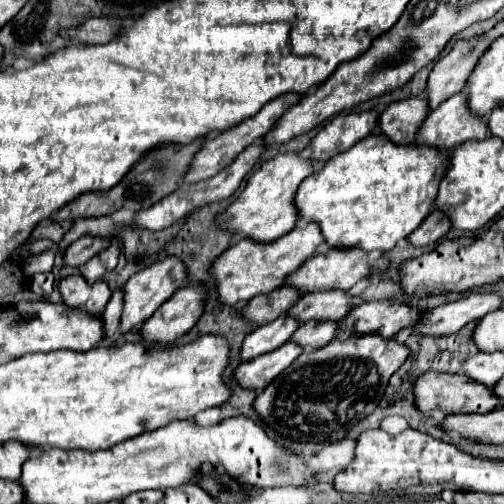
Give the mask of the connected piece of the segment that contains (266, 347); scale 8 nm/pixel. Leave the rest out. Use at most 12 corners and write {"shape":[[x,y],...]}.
{"shape":[[292,316],[258,326],[244,338],[242,360],[286,344],[300,322]]}

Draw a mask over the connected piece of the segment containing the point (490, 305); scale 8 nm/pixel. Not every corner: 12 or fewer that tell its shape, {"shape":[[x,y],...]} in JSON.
{"shape":[[472,292],[438,306],[420,334],[452,334],[502,306],[496,292]]}

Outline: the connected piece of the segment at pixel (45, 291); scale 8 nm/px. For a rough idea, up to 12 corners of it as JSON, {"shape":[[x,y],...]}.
{"shape":[[52,272],[38,273],[29,279],[29,289],[48,296],[54,286]]}

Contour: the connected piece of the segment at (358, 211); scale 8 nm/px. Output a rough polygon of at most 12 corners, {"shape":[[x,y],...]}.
{"shape":[[372,134],[296,192],[330,248],[392,250],[450,152]]}

